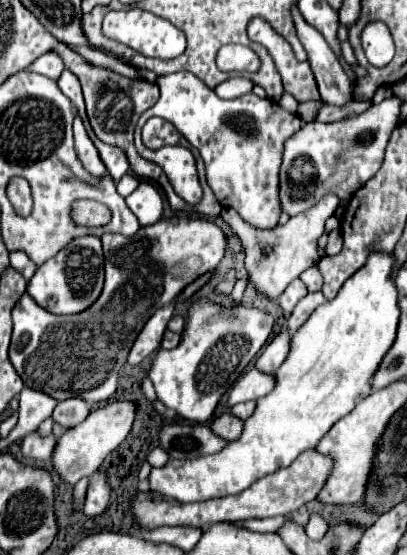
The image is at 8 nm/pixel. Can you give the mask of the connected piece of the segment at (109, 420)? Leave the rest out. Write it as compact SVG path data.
M114 401L106 407L92 411L80 425L68 429L62 437L56 439L56 447L52 451L52 467L64 483L76 485L82 477L90 477L106 459L110 451L114 451L128 435L134 421L134 405L130 401Z

